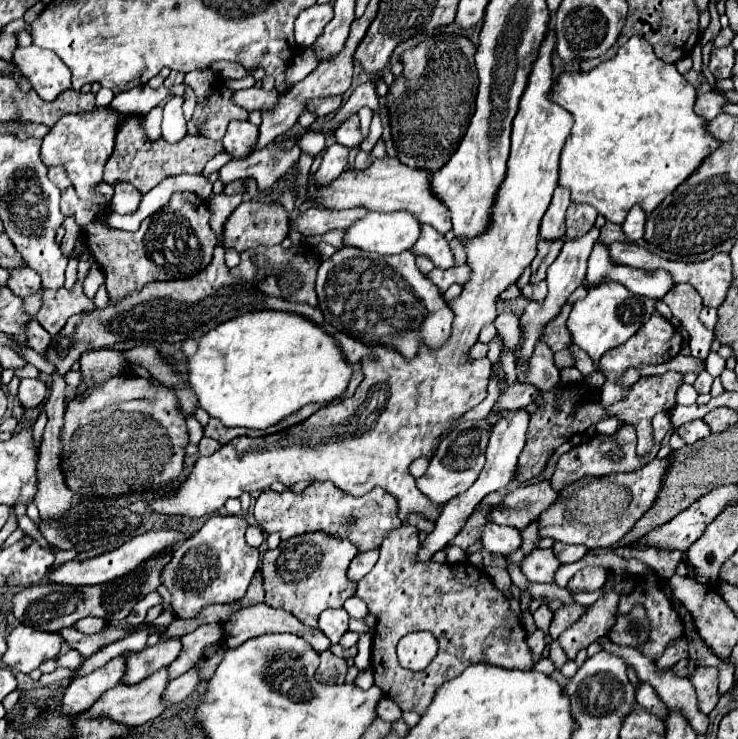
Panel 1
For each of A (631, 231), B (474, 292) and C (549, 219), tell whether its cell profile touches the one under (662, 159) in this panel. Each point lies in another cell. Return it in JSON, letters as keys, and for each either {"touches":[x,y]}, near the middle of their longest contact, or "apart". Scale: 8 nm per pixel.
{"A":{"touches":[631,208]},"B":{"touches":[569,132]},"C":{"touches":[567,189]}}

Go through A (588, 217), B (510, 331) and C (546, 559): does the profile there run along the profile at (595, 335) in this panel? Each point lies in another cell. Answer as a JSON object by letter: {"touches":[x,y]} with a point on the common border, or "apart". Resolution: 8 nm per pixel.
{"A":"apart","B":"apart","C":"apart"}

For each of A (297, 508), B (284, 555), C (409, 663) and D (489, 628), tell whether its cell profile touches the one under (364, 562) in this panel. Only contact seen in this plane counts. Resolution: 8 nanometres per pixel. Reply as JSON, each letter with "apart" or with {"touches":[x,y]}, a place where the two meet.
{"A":{"touches":[368,551]},"B":{"touches":[347,568]},"C":"apart","D":{"touches":[371,568]}}

